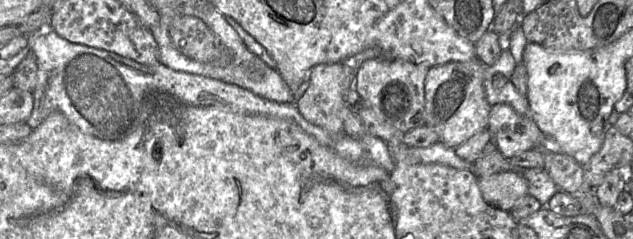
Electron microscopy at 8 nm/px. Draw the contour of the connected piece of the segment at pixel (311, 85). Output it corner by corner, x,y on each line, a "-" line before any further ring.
344,63
319,64
310,71
308,87
295,106
308,122
323,128
331,136
343,135
340,111
347,104
345,92
352,87
355,88
355,79
355,72

